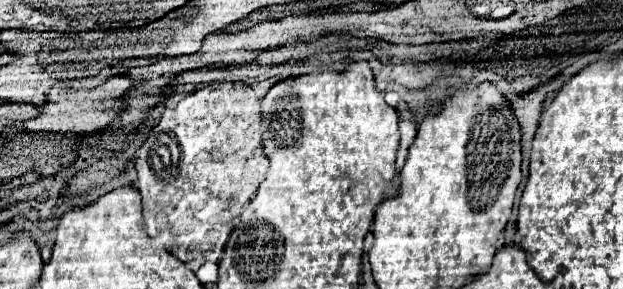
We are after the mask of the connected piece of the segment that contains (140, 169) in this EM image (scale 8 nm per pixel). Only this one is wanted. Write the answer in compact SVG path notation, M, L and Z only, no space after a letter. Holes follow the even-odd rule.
M214 82L214 84L206 84L202 88L198 88L196 92L188 94L186 98L182 98L174 108L166 108L162 112L160 122L150 130L148 138L144 140L144 144L138 148L138 156L136 156L136 172L138 172L138 182L140 182L140 194L142 194L142 212L144 212L144 222L148 228L148 236L152 240L156 240L158 244L162 244L166 250L170 250L176 258L180 258L182 262L190 264L192 270L196 270L204 260L206 260L206 250L210 246L224 246L230 232L234 230L234 226L238 224L238 216L242 212L242 208L250 202L250 198L254 196L254 192L258 190L260 182L266 178L266 170L268 170L268 160L264 156L264 144L262 144L262 114L260 114L260 102L258 102L258 94L256 94L256 84L244 84L244 82ZM162 134L172 138L172 144L162 144Z

